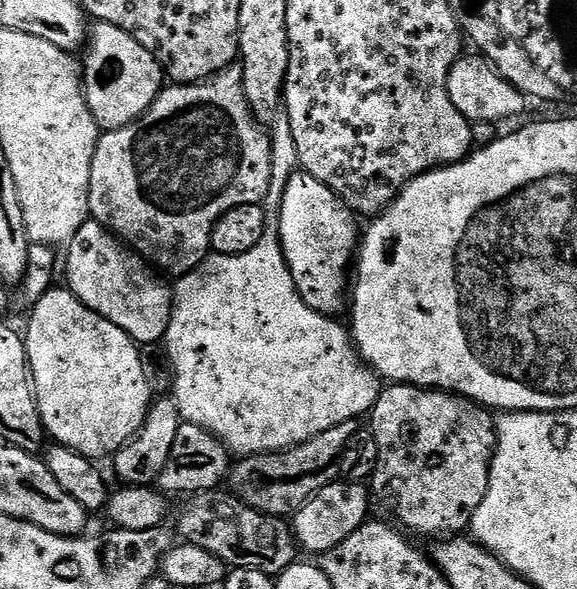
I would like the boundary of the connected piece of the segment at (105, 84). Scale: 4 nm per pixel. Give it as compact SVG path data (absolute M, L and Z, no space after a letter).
M93 23L87 33L86 47L82 54L84 54L84 64L82 60L84 97L90 106L90 114L94 114L94 122L104 132L113 132L136 120L152 104L161 88L165 87L166 77L164 71L160 69L160 63L156 61L156 54L146 50L142 42L130 38L126 30L113 24Z

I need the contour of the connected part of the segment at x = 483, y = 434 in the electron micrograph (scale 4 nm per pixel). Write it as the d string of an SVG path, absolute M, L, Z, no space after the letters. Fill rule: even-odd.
M389 383L381 391L376 399L376 404L372 407L370 413L370 431L374 439L378 442L378 462L376 471L370 477L370 488L373 493L381 492L384 496L392 499L392 504L396 507L396 516L412 532L421 532L424 536L440 536L436 538L448 538L453 534L469 527L472 523L474 510L482 506L482 498L486 496L488 489L488 478L490 466L492 465L492 456L496 452L496 421L493 413L489 409L479 405L475 400L469 400L467 396L457 396L450 392L441 392L431 388L418 388L415 384L397 384Z

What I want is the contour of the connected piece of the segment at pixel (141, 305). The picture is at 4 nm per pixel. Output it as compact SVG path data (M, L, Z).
M91 218L73 234L66 251L67 287L86 307L114 322L114 326L131 336L137 345L159 345L163 341L172 317L173 289L169 285L167 288L159 280L161 277L141 257Z

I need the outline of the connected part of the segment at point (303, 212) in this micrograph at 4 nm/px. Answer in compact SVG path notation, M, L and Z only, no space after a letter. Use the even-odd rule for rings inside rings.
M297 170L286 182L278 215L280 215L280 220L278 219L280 245L290 274L294 278L294 286L298 286L298 294L302 302L306 302L306 306L318 310L323 316L335 317L340 314L336 312L342 311L343 308L345 311L346 293L350 288L350 269L353 267L354 253L358 248L357 213L353 212L338 194L334 194L334 190L318 182L318 178L303 170Z

